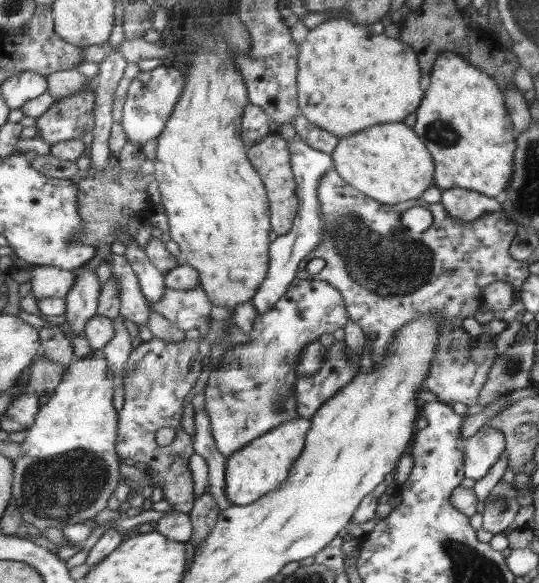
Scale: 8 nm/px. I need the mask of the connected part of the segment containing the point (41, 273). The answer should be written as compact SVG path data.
M38 264L28 268L33 277L32 289L37 300L49 297L66 298L77 285L78 275L74 270Z

